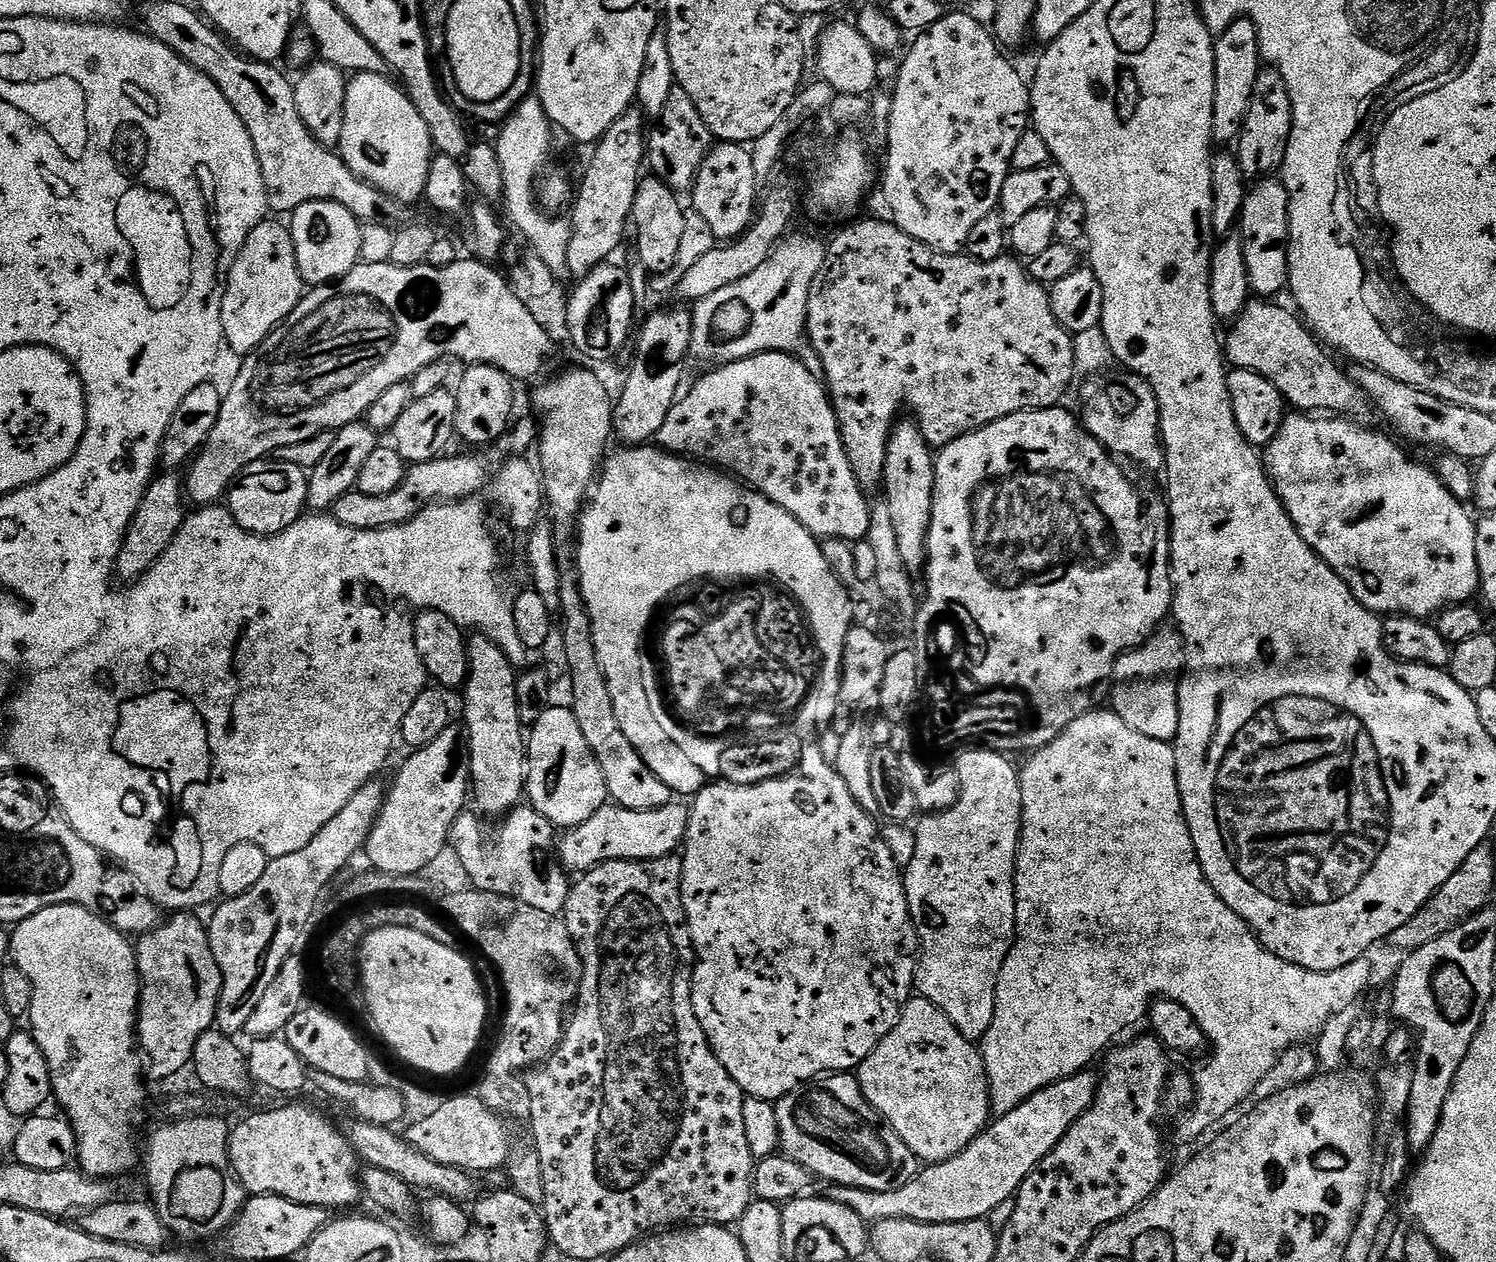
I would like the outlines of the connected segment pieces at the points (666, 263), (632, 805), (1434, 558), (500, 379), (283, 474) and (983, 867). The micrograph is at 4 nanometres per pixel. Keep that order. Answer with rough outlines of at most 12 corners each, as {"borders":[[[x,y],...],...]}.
{"borders":[[[651,174],[630,224],[638,262],[668,272],[684,240],[684,208]],[[576,368],[538,385],[538,471],[560,567],[571,710],[630,810],[674,794],[618,726],[572,543],[614,436]],[[1285,415],[1272,489],[1371,612],[1480,592],[1477,521],[1391,435]],[[489,364],[463,369],[456,436],[495,445],[513,423],[514,381]],[[265,458],[237,472],[226,507],[276,536],[305,515],[309,473]],[[960,753],[903,869],[915,991],[967,1040],[1016,936],[1020,772]]]}

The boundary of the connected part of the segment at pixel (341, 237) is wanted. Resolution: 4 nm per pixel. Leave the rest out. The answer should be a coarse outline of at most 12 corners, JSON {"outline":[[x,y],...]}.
{"outline":[[333,200],[290,216],[305,285],[361,263],[362,225]]}

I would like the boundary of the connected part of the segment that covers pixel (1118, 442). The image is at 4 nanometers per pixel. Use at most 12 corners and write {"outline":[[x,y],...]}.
{"outline":[[1096,374],[1084,429],[1113,457],[1164,468],[1160,411],[1140,376]]}

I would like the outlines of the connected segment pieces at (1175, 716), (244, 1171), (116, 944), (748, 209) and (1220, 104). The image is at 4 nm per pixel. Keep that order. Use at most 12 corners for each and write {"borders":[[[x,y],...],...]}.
{"borders":[[[1161,626],[1116,659],[1111,711],[1175,741],[1184,639]],[[288,1102],[231,1129],[245,1193],[335,1210],[362,1164],[316,1108]],[[90,910],[11,933],[87,1176],[142,1160],[136,949]],[[717,143],[690,189],[717,241],[758,211],[751,151]],[[1254,22],[1214,43],[1217,141],[1235,141],[1262,67]]]}

